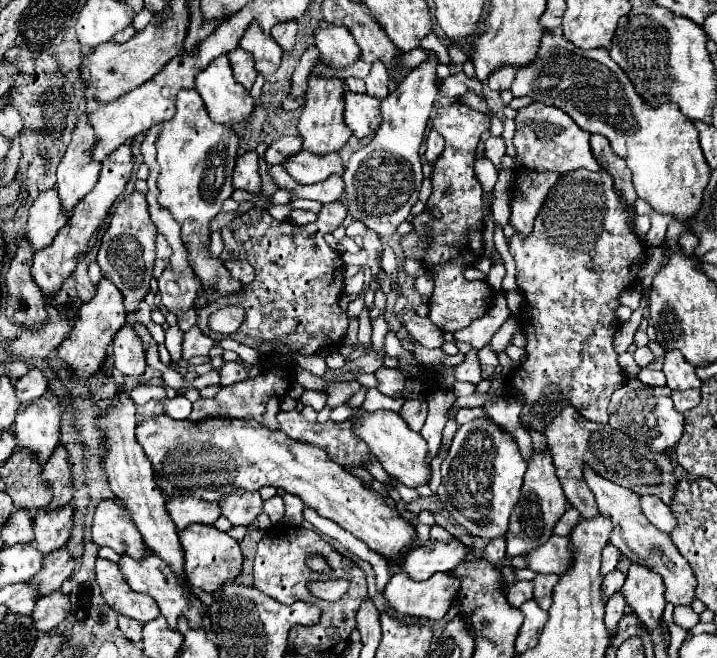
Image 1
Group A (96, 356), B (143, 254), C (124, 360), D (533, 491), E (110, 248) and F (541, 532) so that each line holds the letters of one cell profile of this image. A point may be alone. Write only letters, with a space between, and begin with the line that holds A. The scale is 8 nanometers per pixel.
A
B E
C
D F

